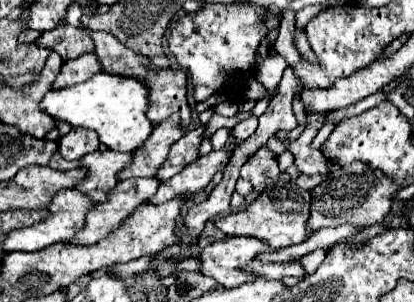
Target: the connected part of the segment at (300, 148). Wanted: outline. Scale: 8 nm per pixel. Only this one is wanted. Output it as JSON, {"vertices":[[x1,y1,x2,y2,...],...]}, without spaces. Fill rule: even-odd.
{"vertices":[[311,113,311,115,307,115,307,125,305,125,303,133,295,141,289,141,289,145,287,145,287,149,295,157,295,165,297,165,297,169,301,173,327,175,331,171,327,157,323,157,323,153,319,149,311,147,311,141,315,139,317,131,325,123,325,115,327,113,315,113,315,115]]}

